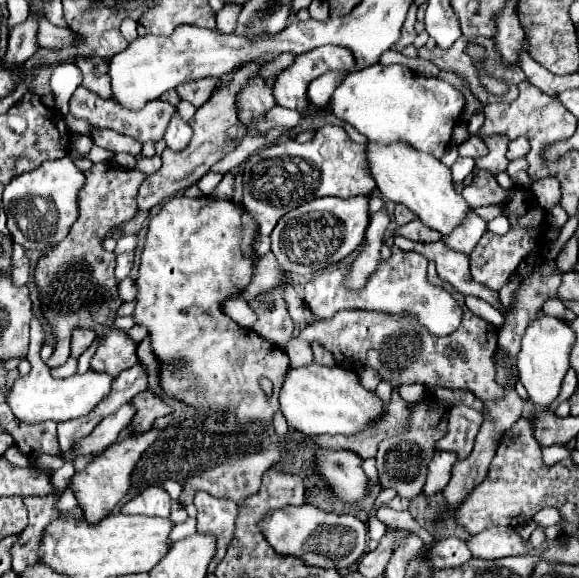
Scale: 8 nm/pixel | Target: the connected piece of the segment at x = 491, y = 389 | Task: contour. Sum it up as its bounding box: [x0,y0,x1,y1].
[302,264,502,400]

